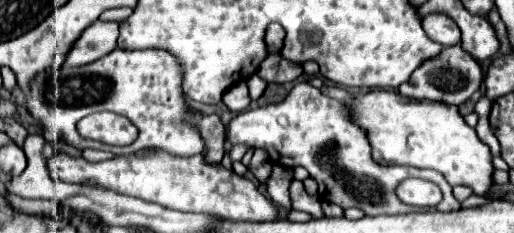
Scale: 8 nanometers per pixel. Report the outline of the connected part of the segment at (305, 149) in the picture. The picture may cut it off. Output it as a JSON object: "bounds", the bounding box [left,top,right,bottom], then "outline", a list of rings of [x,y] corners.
{"bounds":[226,82,460,216],"outline":[[[298,82],[292,92],[278,104],[260,106],[256,110],[246,110],[236,116],[226,130],[226,136],[232,144],[252,144],[252,148],[264,148],[272,162],[286,168],[304,166],[310,176],[318,182],[318,196],[326,202],[334,202],[346,208],[360,208],[368,216],[382,216],[382,214],[406,214],[418,212],[420,208],[412,208],[396,200],[394,188],[404,178],[428,178],[436,182],[444,194],[444,200],[436,206],[440,212],[458,210],[460,202],[452,196],[452,186],[444,176],[436,170],[420,170],[412,168],[406,170],[402,166],[382,166],[372,158],[372,146],[364,128],[354,122],[352,110],[334,100],[324,96],[318,88],[308,82]]]}

